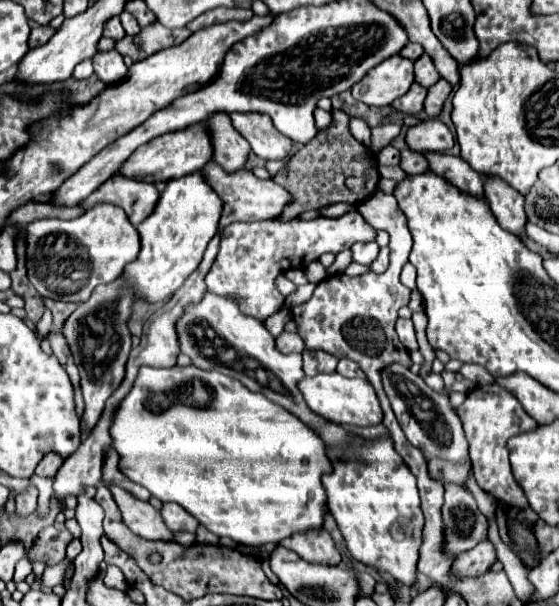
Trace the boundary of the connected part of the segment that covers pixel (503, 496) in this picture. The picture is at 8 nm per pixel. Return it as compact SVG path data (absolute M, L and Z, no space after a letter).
M496 383L492 385L484 385L484 387L474 387L466 401L458 407L458 415L464 423L464 433L468 443L472 445L472 465L474 465L474 479L476 483L490 493L494 499L506 503L506 505L514 505L514 507L526 507L526 497L520 489L520 485L514 481L512 471L510 471L510 461L508 461L508 449L506 449L506 441L514 435L532 431L536 427L536 421L524 413L524 409L520 407L518 399L504 391L502 387L498 387Z

